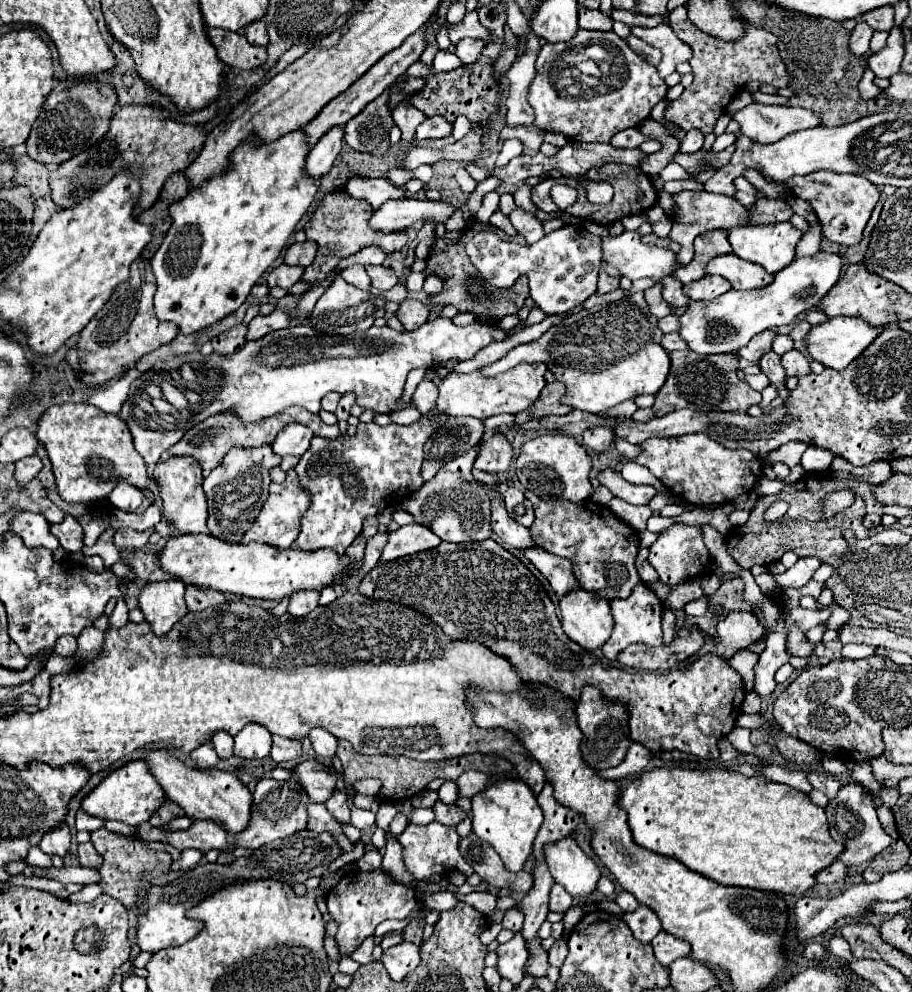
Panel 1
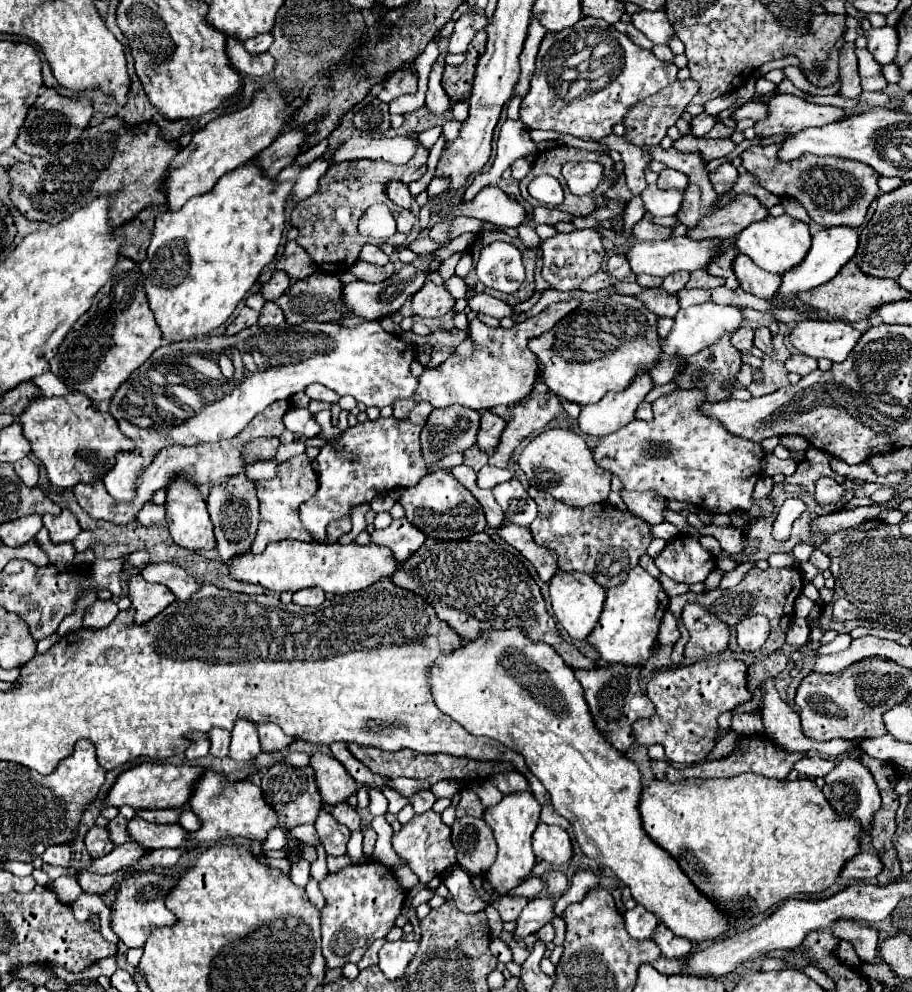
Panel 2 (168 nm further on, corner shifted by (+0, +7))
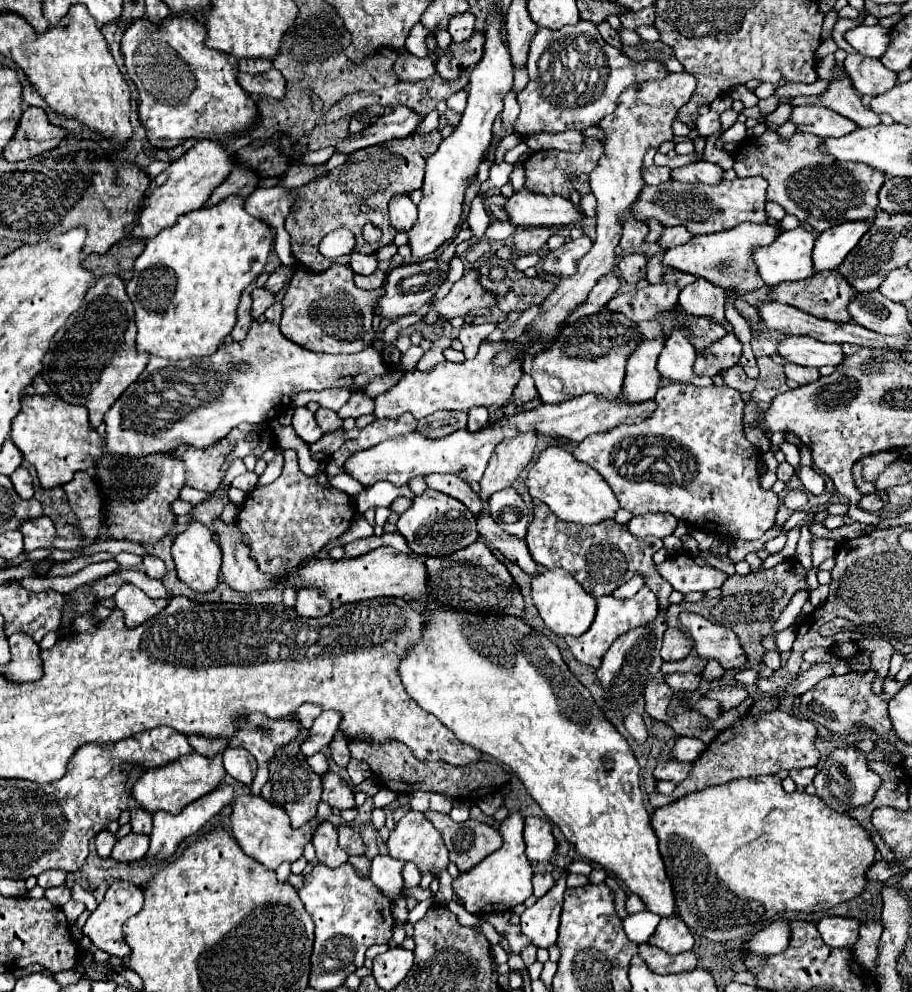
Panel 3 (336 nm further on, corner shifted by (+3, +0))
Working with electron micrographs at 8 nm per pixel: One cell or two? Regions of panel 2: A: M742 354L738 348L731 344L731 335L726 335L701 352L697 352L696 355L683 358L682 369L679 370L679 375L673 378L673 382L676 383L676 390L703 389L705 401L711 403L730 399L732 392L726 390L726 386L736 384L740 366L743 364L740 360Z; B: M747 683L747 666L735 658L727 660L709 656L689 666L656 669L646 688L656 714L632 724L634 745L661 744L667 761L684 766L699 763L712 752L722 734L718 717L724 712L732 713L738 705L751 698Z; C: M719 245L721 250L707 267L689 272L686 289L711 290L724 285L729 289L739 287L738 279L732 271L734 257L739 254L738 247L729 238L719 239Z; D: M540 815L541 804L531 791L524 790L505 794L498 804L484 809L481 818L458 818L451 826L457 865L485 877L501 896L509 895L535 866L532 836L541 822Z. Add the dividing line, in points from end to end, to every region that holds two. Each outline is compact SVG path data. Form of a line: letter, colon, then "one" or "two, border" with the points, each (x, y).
A: one
B: one
C: two, border (703, 269), (710, 275), (719, 276), (725, 284)
D: two, border (480, 819), (491, 830), (496, 845), (494, 860), (487, 869), (485, 876)

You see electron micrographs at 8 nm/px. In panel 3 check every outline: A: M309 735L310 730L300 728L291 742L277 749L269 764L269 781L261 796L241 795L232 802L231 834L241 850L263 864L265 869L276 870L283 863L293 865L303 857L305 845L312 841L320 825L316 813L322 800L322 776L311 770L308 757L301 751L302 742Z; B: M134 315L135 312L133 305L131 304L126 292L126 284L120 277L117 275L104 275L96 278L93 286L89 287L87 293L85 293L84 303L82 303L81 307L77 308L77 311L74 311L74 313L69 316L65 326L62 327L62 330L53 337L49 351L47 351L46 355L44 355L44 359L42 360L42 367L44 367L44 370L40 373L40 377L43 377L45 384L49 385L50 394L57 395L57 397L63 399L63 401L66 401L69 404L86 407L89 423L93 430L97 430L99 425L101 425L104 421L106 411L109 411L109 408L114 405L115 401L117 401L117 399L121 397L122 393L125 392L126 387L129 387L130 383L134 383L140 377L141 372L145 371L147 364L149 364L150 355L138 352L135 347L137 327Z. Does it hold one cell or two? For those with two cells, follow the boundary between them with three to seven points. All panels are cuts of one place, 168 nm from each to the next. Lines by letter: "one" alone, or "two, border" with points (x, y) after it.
A: two, border (261, 796), (282, 808), (294, 827), (300, 827), (316, 816)
B: one

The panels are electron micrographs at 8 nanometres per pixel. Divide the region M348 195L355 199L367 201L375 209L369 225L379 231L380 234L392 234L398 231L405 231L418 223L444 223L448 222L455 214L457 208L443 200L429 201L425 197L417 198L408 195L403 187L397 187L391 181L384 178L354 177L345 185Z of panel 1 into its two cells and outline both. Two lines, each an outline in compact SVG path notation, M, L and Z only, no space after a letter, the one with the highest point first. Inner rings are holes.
M354 177L344 188L348 195L367 201L373 209L379 209L387 201L405 199L408 196L405 188L397 187L384 178Z
M408 195L405 199L387 201L375 209L369 225L380 234L392 234L405 231L415 223L446 224L456 211L456 207L443 200L429 201L425 197Z

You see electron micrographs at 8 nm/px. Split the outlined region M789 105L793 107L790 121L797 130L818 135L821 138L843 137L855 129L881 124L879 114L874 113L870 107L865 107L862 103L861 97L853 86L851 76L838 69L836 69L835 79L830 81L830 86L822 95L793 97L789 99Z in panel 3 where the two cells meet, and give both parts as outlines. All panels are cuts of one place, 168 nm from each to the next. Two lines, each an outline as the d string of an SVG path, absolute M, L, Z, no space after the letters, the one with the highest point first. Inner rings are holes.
M836 69L836 77L830 81L830 86L826 88L822 95L818 96L798 96L789 99L792 107L816 104L833 109L837 113L858 123L858 128L873 127L880 125L879 114L871 111L870 107L865 107L862 99L858 96L851 76L841 70Z
M822 105L793 106L792 110L790 121L797 130L806 134L818 135L821 138L837 138L858 129L858 123Z

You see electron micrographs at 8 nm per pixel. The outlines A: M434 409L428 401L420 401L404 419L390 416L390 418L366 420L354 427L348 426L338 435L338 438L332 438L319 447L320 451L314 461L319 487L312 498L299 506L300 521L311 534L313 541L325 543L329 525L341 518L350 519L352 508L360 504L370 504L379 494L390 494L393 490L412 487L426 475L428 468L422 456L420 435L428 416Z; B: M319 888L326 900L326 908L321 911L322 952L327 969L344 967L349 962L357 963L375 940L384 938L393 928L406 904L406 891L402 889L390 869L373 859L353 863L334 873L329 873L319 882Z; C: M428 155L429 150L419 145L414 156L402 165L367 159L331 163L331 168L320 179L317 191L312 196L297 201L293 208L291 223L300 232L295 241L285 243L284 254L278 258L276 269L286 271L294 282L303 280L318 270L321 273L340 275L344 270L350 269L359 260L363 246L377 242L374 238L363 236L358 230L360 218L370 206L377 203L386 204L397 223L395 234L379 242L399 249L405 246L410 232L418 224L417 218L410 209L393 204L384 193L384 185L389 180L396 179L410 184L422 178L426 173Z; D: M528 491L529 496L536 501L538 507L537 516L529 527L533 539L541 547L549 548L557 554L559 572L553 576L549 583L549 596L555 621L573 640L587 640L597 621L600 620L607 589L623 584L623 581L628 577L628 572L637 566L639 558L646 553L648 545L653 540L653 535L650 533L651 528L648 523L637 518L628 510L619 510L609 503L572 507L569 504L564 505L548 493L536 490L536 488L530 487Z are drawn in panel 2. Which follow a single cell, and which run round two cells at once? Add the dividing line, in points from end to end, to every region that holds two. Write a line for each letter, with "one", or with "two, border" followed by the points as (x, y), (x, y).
A: one
B: one
C: two, border (294, 241), (305, 251), (318, 269)
D: two, border (559, 571), (587, 573), (606, 589)

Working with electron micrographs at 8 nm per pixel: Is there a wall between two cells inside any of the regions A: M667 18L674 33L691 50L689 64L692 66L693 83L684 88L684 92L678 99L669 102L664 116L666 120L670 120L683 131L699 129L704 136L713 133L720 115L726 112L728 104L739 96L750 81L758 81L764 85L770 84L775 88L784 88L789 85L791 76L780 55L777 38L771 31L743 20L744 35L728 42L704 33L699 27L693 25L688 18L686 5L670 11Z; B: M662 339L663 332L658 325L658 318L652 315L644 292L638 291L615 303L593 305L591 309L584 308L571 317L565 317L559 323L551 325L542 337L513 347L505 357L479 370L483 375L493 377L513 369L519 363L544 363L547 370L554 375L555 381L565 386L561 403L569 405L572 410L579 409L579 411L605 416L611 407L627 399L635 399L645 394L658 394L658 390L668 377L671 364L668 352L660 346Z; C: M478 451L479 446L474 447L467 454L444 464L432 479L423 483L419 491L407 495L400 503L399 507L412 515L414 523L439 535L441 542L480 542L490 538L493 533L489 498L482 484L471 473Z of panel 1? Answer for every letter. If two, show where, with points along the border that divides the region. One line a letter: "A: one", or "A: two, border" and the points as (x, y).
A: one
B: one
C: one

